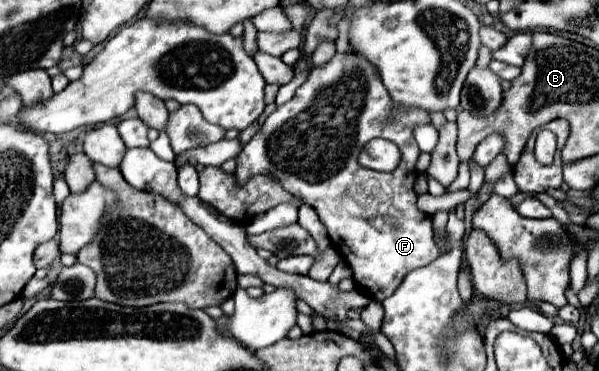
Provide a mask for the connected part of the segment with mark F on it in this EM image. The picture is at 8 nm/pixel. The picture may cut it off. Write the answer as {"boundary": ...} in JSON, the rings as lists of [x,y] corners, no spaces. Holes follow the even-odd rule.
{"boundary":[[[349,50],[339,56],[337,52],[327,64],[311,68],[307,80],[297,88],[295,96],[283,108],[277,108],[263,122],[261,130],[243,148],[241,156],[237,156],[235,176],[239,184],[245,184],[245,180],[251,178],[253,174],[273,174],[287,192],[313,206],[329,232],[333,248],[345,258],[345,264],[353,270],[355,284],[361,286],[361,290],[365,290],[367,296],[381,302],[399,288],[401,280],[405,280],[405,276],[411,270],[423,268],[443,254],[433,238],[431,216],[423,214],[417,208],[415,204],[417,194],[413,190],[417,178],[415,164],[421,154],[413,138],[413,128],[417,124],[430,122],[428,112],[417,108],[403,110],[389,100],[389,94],[385,92],[377,68],[363,54]],[[390,115],[397,115],[397,117],[390,121]],[[373,138],[385,138],[397,144],[401,150],[401,162],[393,172],[375,172],[363,168],[363,176],[367,180],[365,182],[361,180],[361,176],[357,176],[357,170],[361,170],[357,168],[359,164],[357,158],[361,148]]]}

